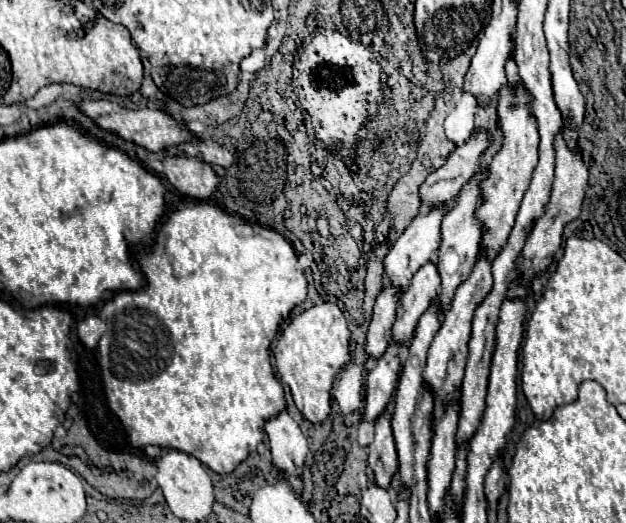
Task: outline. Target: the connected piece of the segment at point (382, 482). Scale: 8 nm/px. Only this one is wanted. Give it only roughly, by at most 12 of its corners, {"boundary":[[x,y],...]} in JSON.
{"boundary":[[392,412],[376,420],[368,464],[376,484],[390,486],[398,470]]}

